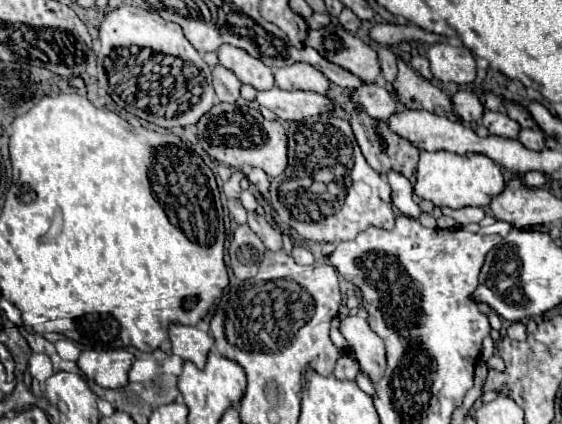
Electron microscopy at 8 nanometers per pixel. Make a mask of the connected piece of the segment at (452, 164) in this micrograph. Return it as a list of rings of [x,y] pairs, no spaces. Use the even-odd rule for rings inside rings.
[[[421,151],[415,193],[419,199],[427,199],[437,207],[461,209],[467,205],[487,207],[493,197],[505,189],[501,169],[485,155],[457,155],[449,151]]]

